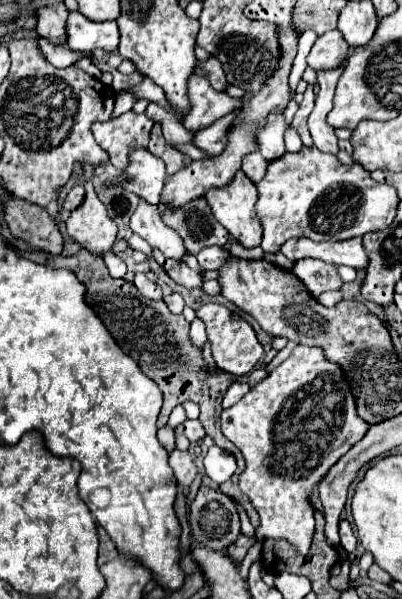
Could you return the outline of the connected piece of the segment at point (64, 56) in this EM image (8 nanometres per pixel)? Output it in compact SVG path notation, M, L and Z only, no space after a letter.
M37 39L37 47L39 47L41 55L49 63L53 63L55 67L71 67L79 59L79 51L73 51L73 49L51 49L51 45L47 45L47 41L43 41L43 39Z

